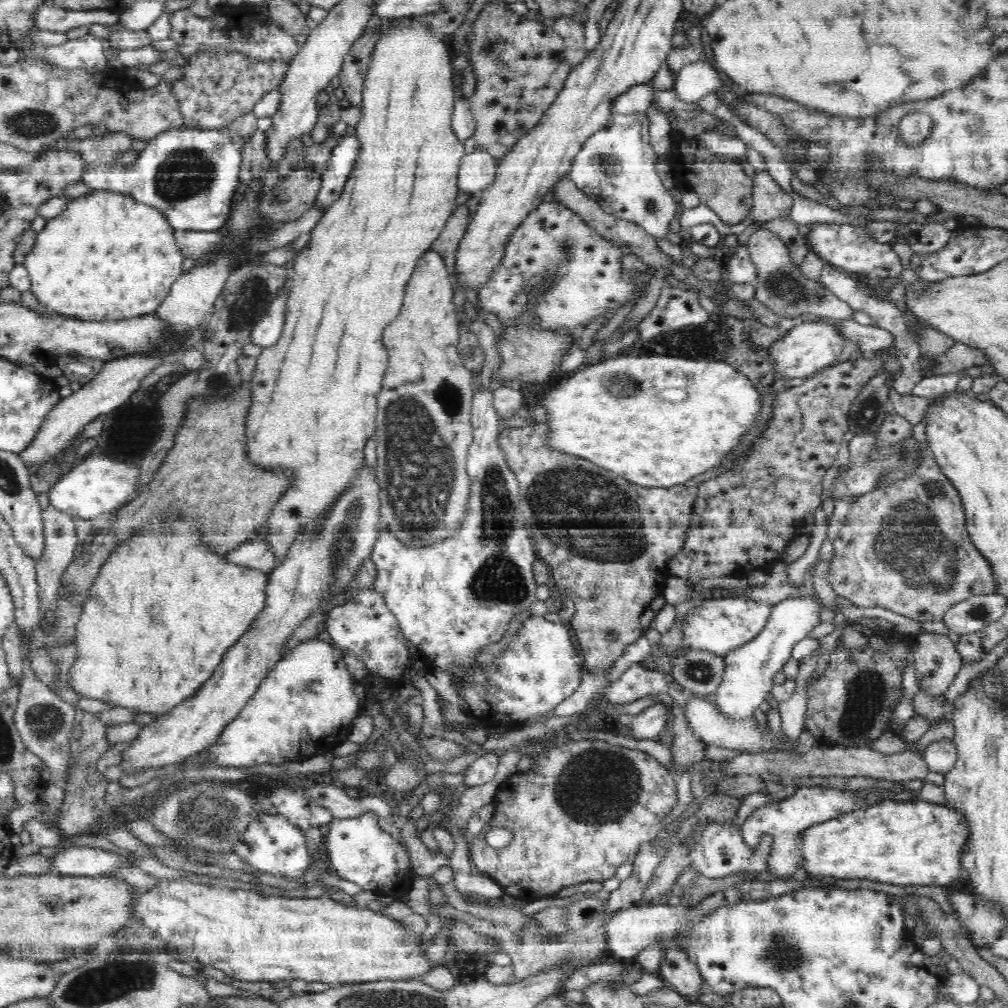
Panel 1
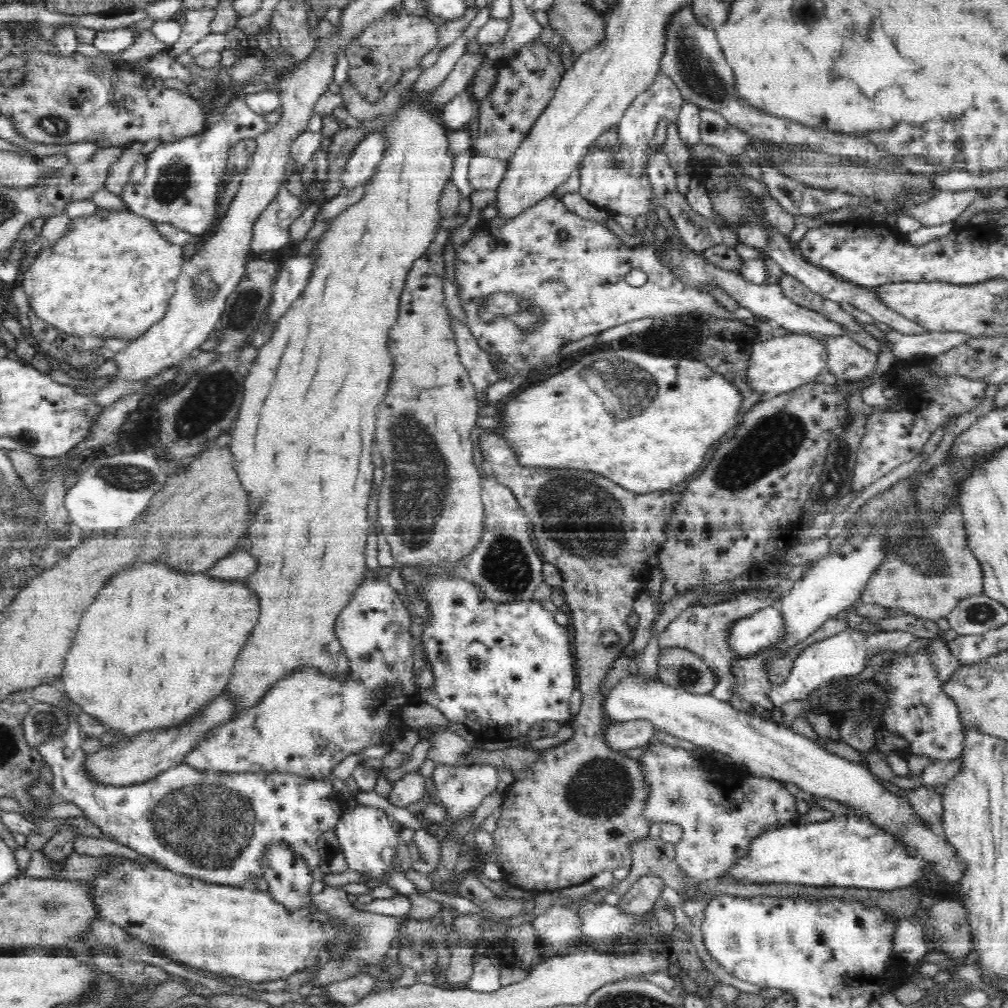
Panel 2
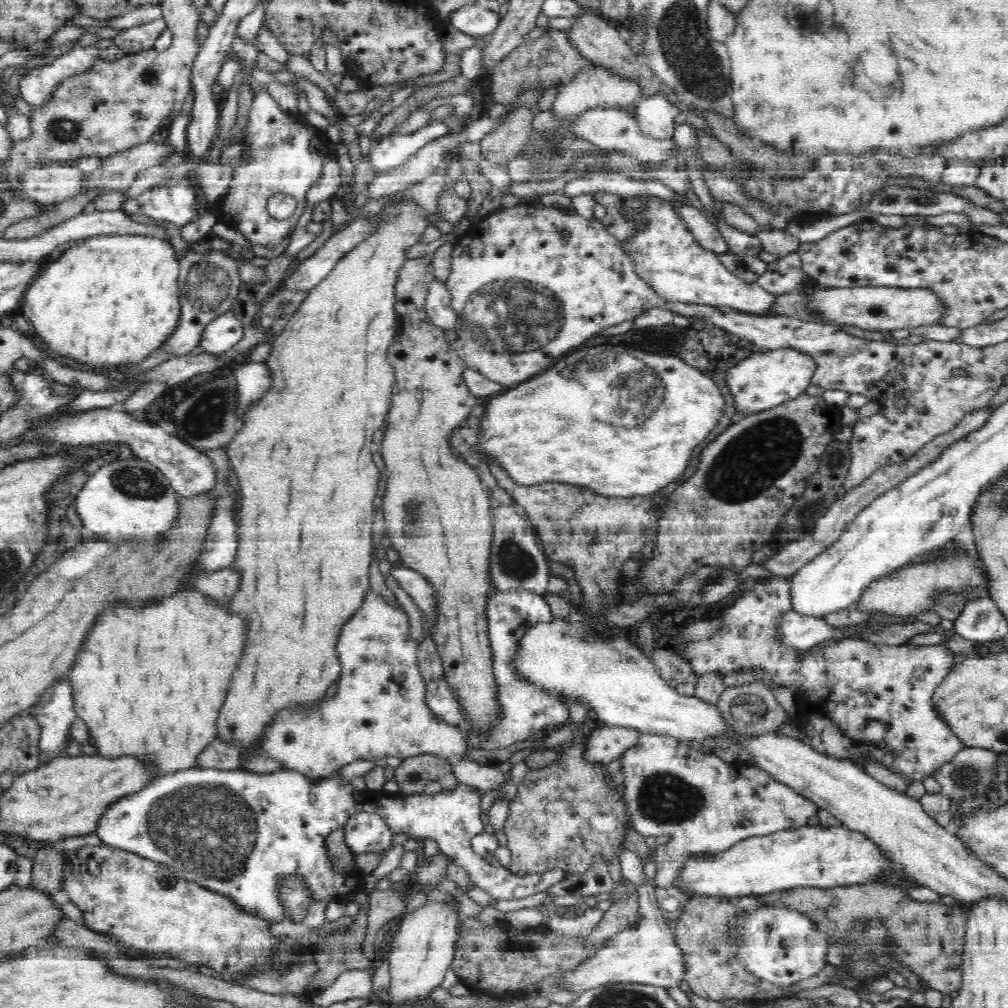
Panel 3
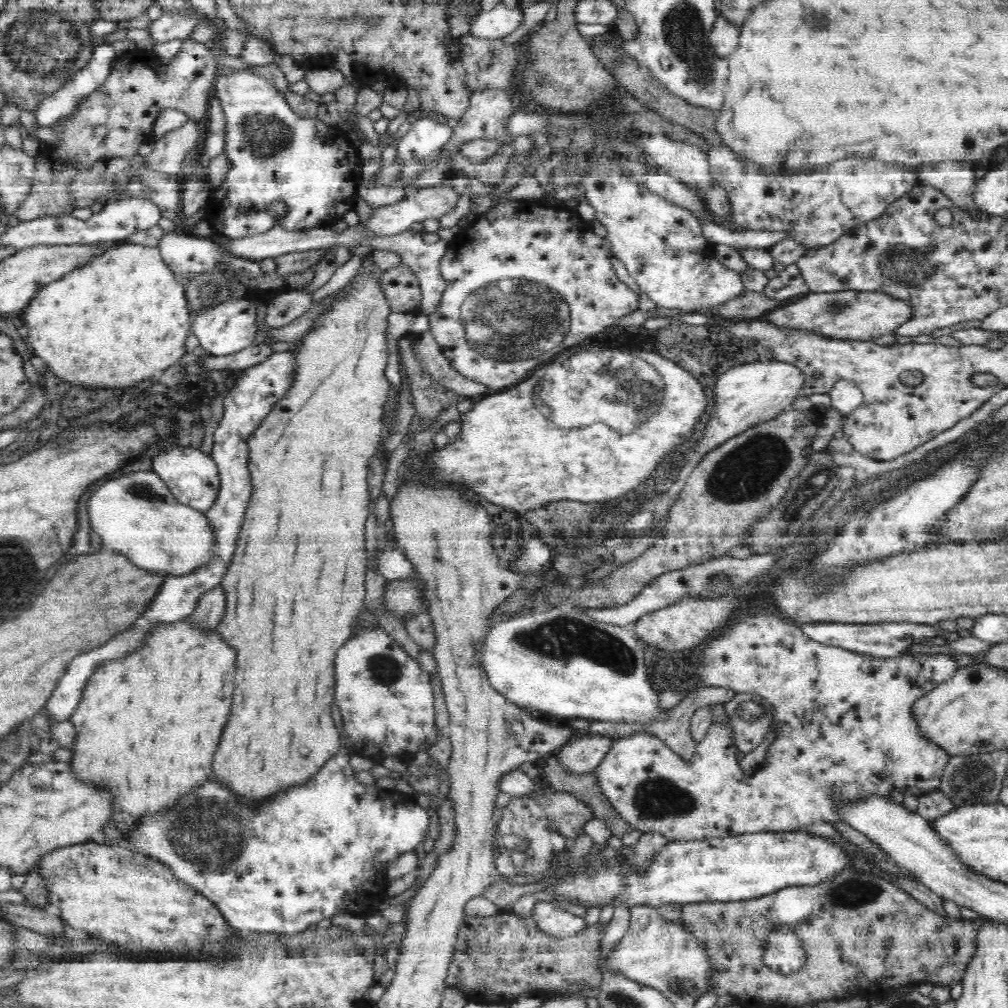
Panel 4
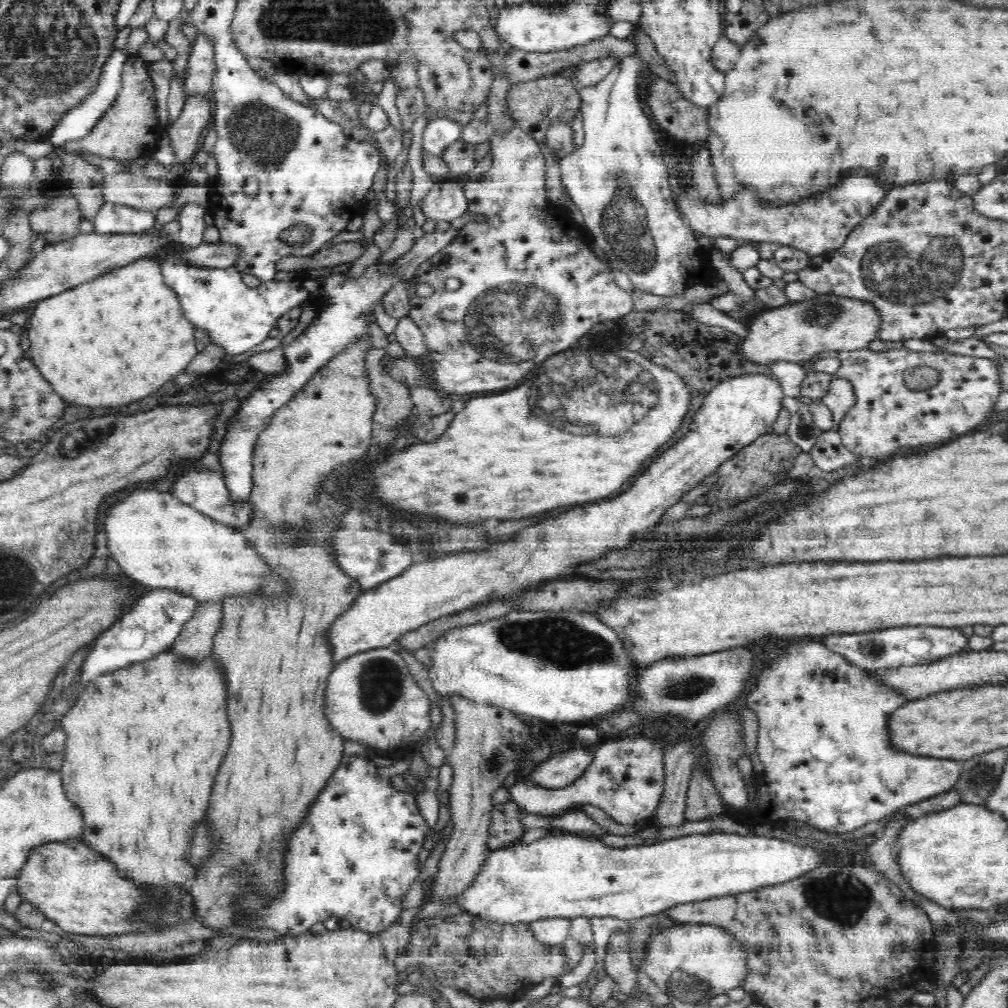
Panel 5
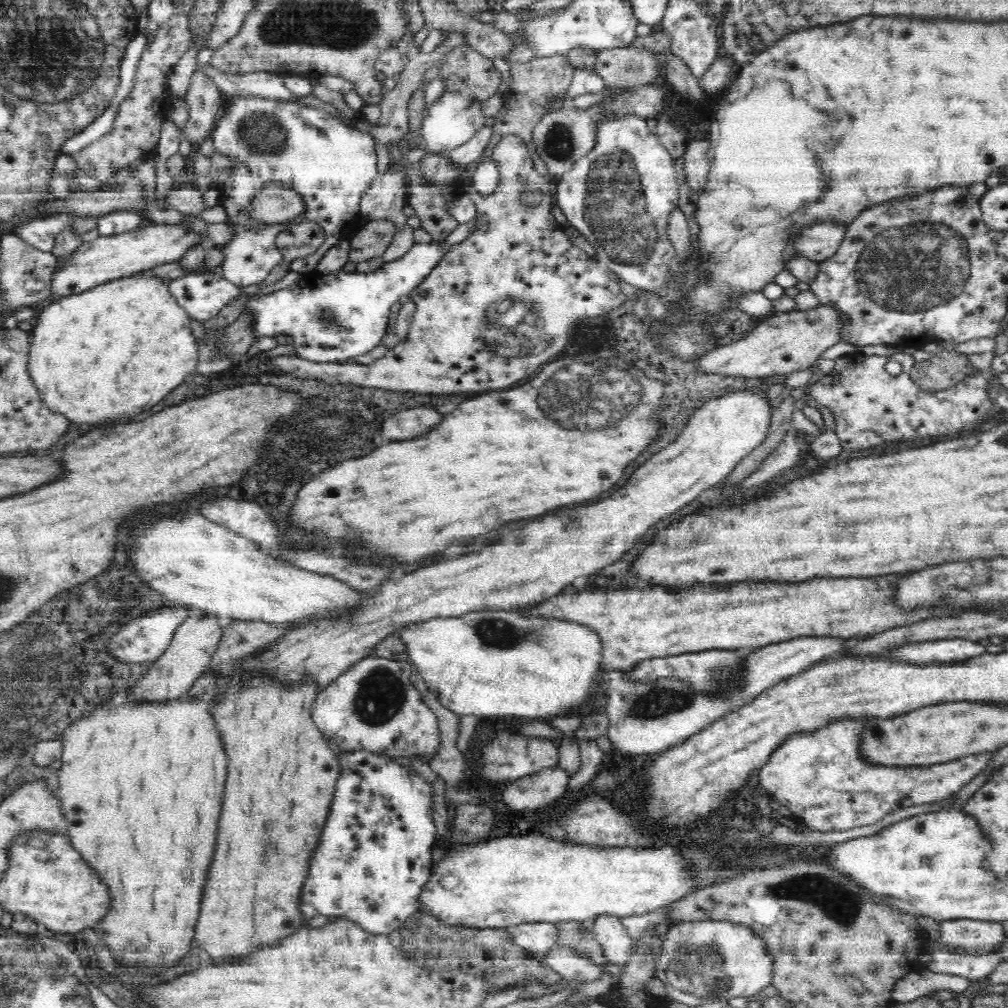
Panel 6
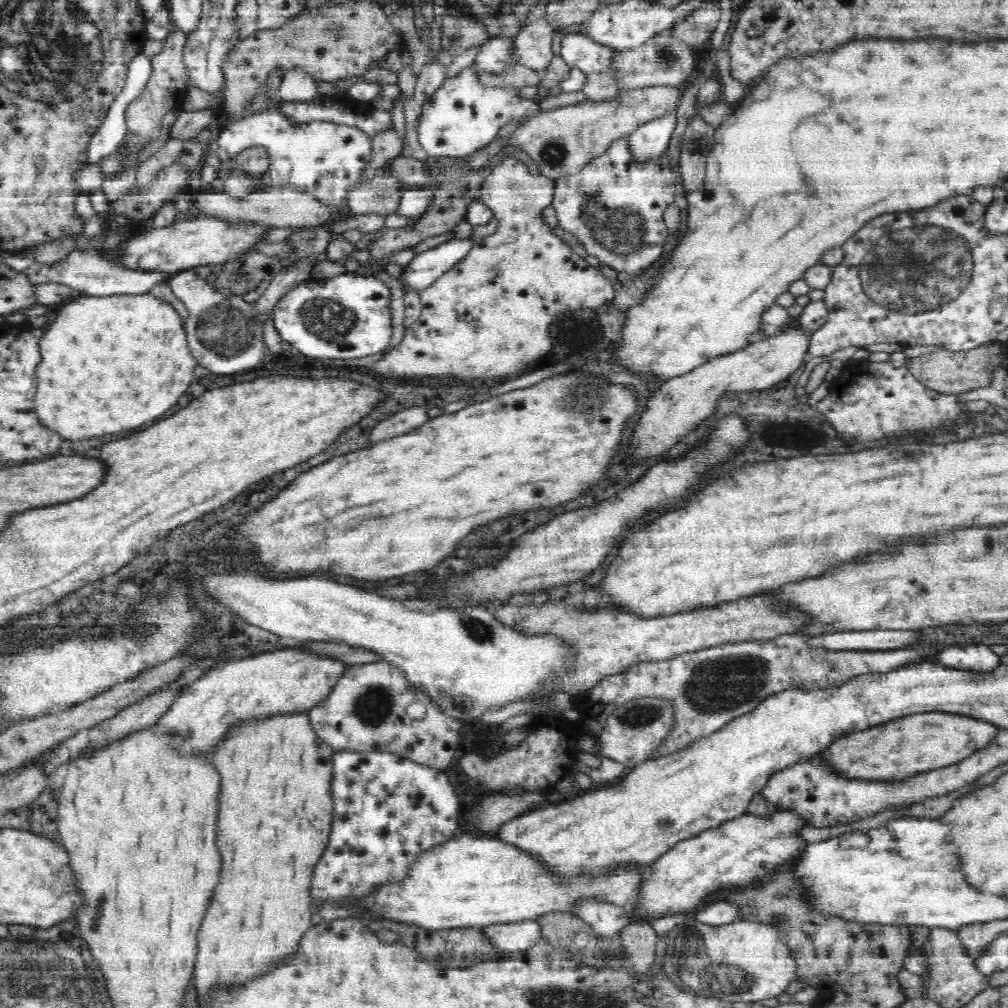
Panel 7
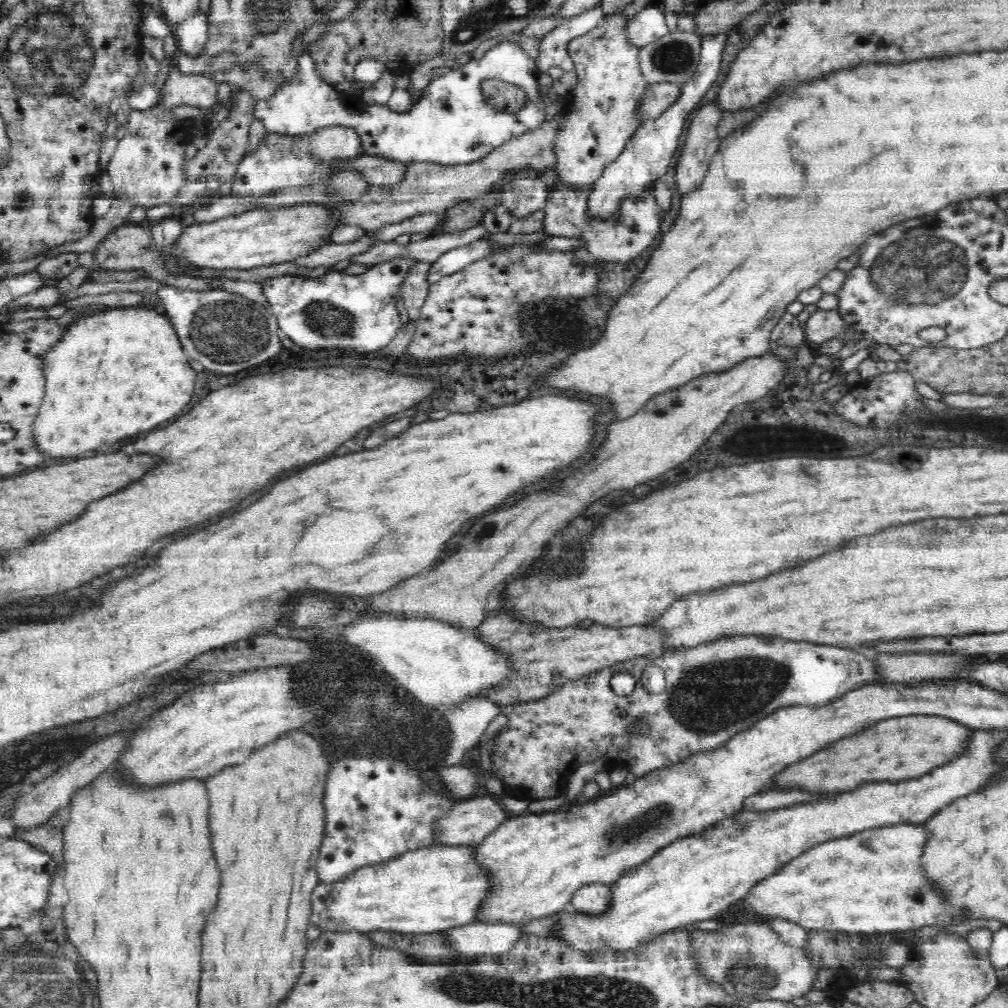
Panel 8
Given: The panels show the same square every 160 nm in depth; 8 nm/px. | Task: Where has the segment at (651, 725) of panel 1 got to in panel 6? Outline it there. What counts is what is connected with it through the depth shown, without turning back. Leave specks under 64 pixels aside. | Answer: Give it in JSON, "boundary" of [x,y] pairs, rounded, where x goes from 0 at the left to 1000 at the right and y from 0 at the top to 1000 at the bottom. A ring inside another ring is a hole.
{"boundary":[[[554,760],[542,762],[505,777],[497,792],[514,808],[532,808],[562,787],[565,771],[565,767]]]}

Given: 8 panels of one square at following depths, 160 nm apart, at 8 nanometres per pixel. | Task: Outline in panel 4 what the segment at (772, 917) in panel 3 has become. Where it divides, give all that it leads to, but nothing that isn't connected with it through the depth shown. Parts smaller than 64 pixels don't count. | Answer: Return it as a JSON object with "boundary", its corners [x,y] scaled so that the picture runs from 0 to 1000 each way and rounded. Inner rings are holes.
{"boundary":[[[784,922],[767,924],[756,947],[758,958],[776,966],[792,964],[802,952],[796,933]]]}

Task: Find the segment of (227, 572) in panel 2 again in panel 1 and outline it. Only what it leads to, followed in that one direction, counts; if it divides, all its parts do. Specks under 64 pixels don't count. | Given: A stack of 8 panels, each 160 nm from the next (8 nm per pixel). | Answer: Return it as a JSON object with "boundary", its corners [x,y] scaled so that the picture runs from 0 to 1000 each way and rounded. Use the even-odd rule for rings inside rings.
{"boundary":[[[260,536],[244,537],[238,543],[225,548],[222,553],[224,558],[232,562],[254,564],[265,569],[273,563],[271,546]]]}

